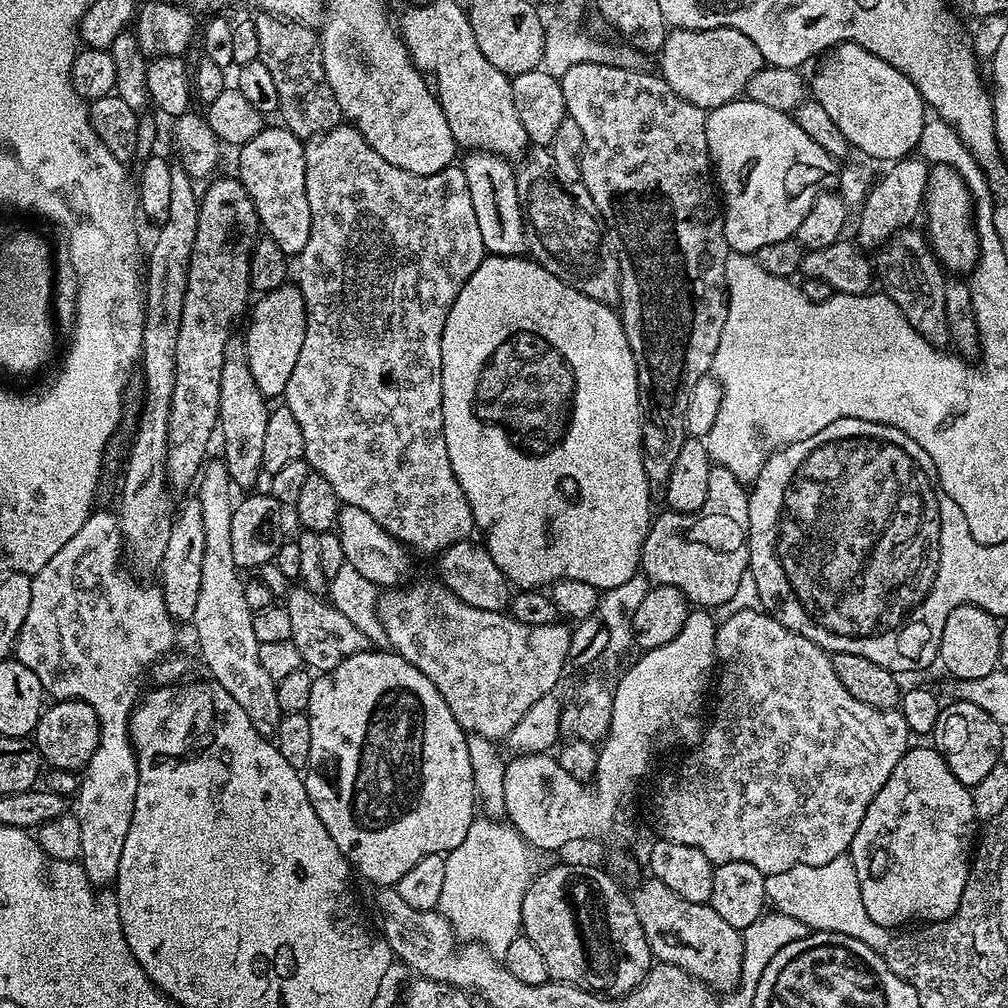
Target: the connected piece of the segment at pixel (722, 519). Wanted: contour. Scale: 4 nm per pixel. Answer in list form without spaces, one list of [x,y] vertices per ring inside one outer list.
[[[713,466],[710,470],[710,490],[698,514],[677,515],[671,510],[664,510],[661,516],[659,513],[649,527],[640,555],[640,568],[652,579],[651,583],[674,586],[688,601],[704,610],[715,610],[719,604],[730,602],[730,598],[734,598],[734,590],[738,590],[748,572],[748,493],[745,481],[734,478],[730,470]]]

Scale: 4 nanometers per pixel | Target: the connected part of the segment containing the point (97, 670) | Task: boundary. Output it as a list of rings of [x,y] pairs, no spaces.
[[[93,511],[92,515],[86,518],[82,530],[78,530],[78,534],[74,534],[74,538],[70,538],[70,542],[66,542],[66,546],[62,546],[62,550],[58,550],[58,554],[54,554],[54,558],[50,558],[50,562],[46,562],[46,566],[42,566],[42,570],[38,570],[31,577],[30,610],[27,611],[26,620],[22,624],[21,632],[17,636],[14,651],[15,659],[19,660],[22,666],[26,666],[30,670],[34,670],[34,674],[38,674],[38,678],[44,684],[45,693],[53,701],[81,700],[92,707],[94,714],[98,714],[98,726],[100,727],[98,746],[94,750],[90,762],[83,768],[82,775],[79,777],[78,795],[75,797],[75,800],[77,799],[77,808],[74,808],[75,816],[81,824],[79,859],[83,863],[84,873],[88,875],[93,886],[101,886],[100,884],[111,885],[115,881],[118,874],[118,862],[122,859],[122,842],[126,842],[126,830],[130,830],[130,818],[134,814],[134,798],[138,794],[138,762],[136,761],[136,748],[132,745],[132,735],[128,729],[128,724],[132,720],[132,711],[136,709],[136,705],[142,696],[142,691],[140,692],[140,679],[143,676],[145,678],[146,673],[156,661],[163,660],[177,647],[175,644],[178,624],[166,610],[163,593],[160,592],[159,587],[155,583],[139,584],[120,565],[120,556],[122,560],[122,553],[124,551],[124,535],[120,532],[120,522],[117,513],[115,511]]]

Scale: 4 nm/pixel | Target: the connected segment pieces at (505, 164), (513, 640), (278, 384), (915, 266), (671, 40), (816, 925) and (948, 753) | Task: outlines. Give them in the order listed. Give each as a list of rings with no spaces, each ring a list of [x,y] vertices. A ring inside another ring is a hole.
[[[472,150],[462,161],[466,182],[470,186],[470,198],[474,202],[474,214],[478,218],[478,230],[482,230],[485,253],[494,256],[524,256],[528,252],[528,230],[524,209],[520,206],[516,168],[502,156],[492,152]]]
[[[388,590],[379,597],[379,615],[381,624],[388,635],[387,643],[390,645],[391,651],[398,653],[402,658],[406,658],[406,662],[410,662],[410,666],[422,670],[422,674],[426,674],[426,678],[430,678],[430,682],[434,682],[438,694],[442,694],[446,706],[450,706],[450,714],[454,714],[457,722],[464,727],[465,733],[481,736],[493,742],[503,741],[510,734],[510,730],[514,730],[514,726],[518,726],[518,722],[526,714],[526,710],[530,710],[530,706],[534,706],[534,702],[538,702],[538,698],[557,691],[556,683],[559,682],[560,675],[563,674],[564,668],[566,669],[568,664],[568,651],[572,638],[572,628],[567,623],[557,622],[550,626],[517,624],[513,621],[511,615],[504,612],[480,610],[477,606],[468,605],[451,590],[443,590],[444,592],[402,591],[404,590]]]
[[[292,282],[278,286],[278,290],[263,293],[257,300],[260,301],[257,304],[255,301],[250,308],[248,336],[243,337],[250,374],[254,374],[254,382],[258,382],[258,390],[262,390],[266,398],[280,398],[286,390],[286,382],[290,382],[294,362],[298,362],[298,353],[302,350],[302,342],[306,338],[306,302],[299,287]]]
[[[915,227],[895,232],[888,241],[881,244],[875,257],[874,268],[878,273],[883,295],[896,303],[898,310],[930,343],[944,346],[949,343],[948,322],[946,320],[946,279],[945,269],[928,243],[923,231],[916,232]]]
[[[672,28],[663,48],[658,53],[659,75],[686,102],[711,110],[739,100],[745,95],[750,78],[759,68],[765,67],[762,54],[746,34],[733,28],[711,28],[710,30],[690,30]]]
[[[851,855],[839,856],[834,858],[834,862],[826,862],[822,866],[799,864],[782,874],[765,876],[764,885],[767,903],[775,911],[798,918],[809,930],[846,934],[850,938],[858,938],[858,942],[866,942],[866,946],[881,954],[890,946],[893,933],[878,926],[878,922],[866,914],[866,906],[862,906],[858,874],[852,865]]]
[[[953,699],[951,703],[945,703],[941,707],[934,733],[934,739],[936,739],[934,747],[946,762],[946,766],[950,766],[954,778],[958,778],[958,782],[971,786],[982,782],[982,777],[989,770],[994,770],[996,764],[1001,763],[1002,725],[994,722],[994,718],[986,714],[986,710],[970,702]]]

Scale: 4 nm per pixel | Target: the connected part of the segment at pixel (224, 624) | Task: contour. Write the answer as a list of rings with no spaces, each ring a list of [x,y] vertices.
[[[212,458],[205,463],[202,469],[202,475],[199,477],[198,485],[200,484],[200,493],[198,493],[198,499],[202,506],[202,526],[206,526],[206,555],[202,558],[202,590],[198,590],[198,606],[194,606],[194,614],[190,621],[191,627],[196,627],[196,636],[200,639],[198,644],[198,651],[202,657],[203,667],[208,672],[207,675],[211,677],[215,683],[222,686],[222,690],[226,690],[226,694],[230,694],[230,698],[234,698],[234,702],[238,702],[238,706],[242,706],[242,710],[246,710],[246,714],[250,718],[250,722],[254,722],[254,730],[258,730],[258,734],[272,738],[275,737],[276,731],[280,726],[281,711],[278,706],[278,690],[276,689],[276,680],[270,678],[270,674],[266,674],[266,670],[262,670],[260,665],[260,643],[258,638],[254,638],[254,622],[252,621],[253,610],[246,602],[246,590],[244,589],[246,580],[243,576],[241,569],[237,568],[234,562],[234,553],[232,553],[232,547],[230,543],[230,518],[232,517],[232,510],[234,507],[234,499],[232,500],[232,492],[234,493],[234,485],[232,479],[228,476],[228,468],[225,466],[223,459]]]

